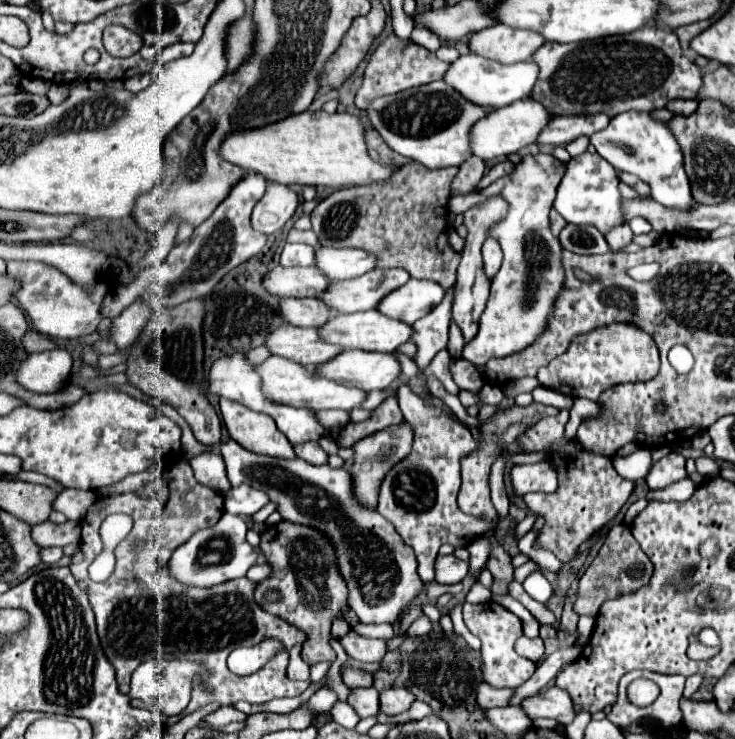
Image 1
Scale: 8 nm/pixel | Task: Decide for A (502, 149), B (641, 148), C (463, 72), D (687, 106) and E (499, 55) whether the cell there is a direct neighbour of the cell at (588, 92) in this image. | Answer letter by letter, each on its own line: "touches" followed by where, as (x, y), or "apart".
A: touches (541, 105)
B: touches (629, 110)
C: touches (537, 76)
D: touches (681, 98)
E: touches (537, 49)

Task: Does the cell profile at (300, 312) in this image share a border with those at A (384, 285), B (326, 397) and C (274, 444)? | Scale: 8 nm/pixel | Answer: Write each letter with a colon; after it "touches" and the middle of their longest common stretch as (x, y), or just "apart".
A: touches (325, 304)
B: apart
C: apart

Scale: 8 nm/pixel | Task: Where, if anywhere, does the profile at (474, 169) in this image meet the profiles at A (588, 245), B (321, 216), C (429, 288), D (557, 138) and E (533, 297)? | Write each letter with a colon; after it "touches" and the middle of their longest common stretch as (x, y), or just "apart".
A: apart
B: touches (451, 181)
C: apart
D: apart
E: touches (464, 194)

